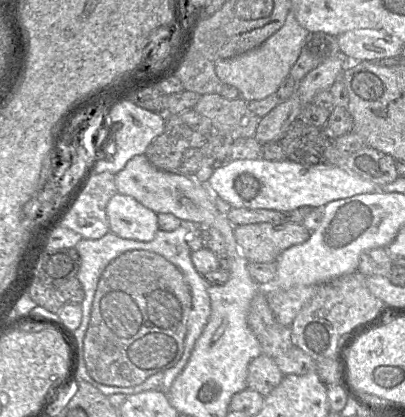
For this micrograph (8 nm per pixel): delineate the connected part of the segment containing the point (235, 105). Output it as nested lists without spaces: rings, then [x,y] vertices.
[[[218,93],[204,94],[193,107],[193,110],[207,117],[213,126],[213,133],[232,140],[254,137],[260,118],[248,108],[248,102],[240,97],[229,100]]]

